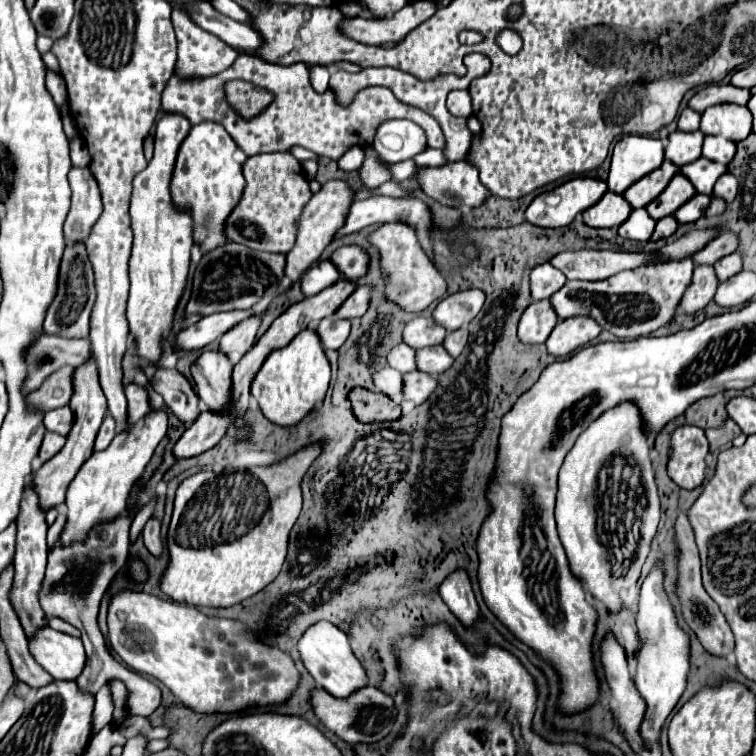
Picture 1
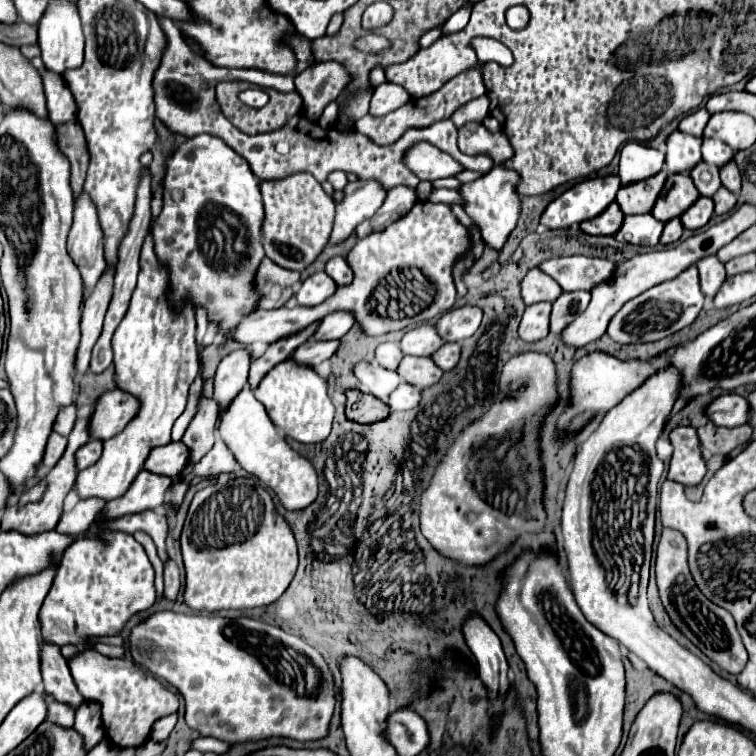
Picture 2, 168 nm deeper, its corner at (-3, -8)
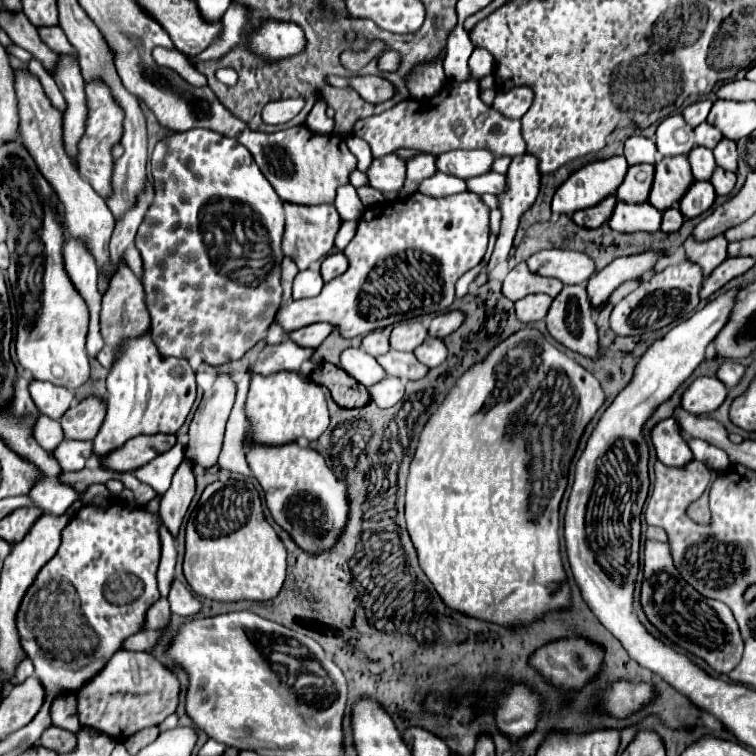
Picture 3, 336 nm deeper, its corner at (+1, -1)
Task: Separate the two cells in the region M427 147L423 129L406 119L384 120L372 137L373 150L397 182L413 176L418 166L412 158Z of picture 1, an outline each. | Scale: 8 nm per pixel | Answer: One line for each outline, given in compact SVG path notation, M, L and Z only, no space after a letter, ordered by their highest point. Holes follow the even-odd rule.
M406 119L384 120L372 137L372 148L380 156L381 162L407 161L427 147L423 129Z
M413 159L402 161L399 163L387 163L383 162L391 174L392 180L397 182L403 182L413 176L414 172L417 171L417 164L413 162Z

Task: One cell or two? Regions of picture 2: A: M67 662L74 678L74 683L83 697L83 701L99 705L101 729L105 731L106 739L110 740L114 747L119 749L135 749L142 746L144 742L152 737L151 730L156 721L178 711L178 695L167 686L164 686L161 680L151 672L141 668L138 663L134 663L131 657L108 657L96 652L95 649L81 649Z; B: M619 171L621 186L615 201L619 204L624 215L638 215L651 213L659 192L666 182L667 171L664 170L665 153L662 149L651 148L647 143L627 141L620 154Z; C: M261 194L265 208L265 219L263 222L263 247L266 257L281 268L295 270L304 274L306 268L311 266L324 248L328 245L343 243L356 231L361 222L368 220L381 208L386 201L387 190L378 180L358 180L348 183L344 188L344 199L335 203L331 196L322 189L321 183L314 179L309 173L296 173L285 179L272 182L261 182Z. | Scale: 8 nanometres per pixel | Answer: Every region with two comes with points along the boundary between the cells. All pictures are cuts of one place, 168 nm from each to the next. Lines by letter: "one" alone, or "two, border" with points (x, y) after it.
A: one
B: two, border (663, 170), (643, 178), (623, 185)
C: two, border (336, 203), (332, 230), (328, 238), (329, 244)

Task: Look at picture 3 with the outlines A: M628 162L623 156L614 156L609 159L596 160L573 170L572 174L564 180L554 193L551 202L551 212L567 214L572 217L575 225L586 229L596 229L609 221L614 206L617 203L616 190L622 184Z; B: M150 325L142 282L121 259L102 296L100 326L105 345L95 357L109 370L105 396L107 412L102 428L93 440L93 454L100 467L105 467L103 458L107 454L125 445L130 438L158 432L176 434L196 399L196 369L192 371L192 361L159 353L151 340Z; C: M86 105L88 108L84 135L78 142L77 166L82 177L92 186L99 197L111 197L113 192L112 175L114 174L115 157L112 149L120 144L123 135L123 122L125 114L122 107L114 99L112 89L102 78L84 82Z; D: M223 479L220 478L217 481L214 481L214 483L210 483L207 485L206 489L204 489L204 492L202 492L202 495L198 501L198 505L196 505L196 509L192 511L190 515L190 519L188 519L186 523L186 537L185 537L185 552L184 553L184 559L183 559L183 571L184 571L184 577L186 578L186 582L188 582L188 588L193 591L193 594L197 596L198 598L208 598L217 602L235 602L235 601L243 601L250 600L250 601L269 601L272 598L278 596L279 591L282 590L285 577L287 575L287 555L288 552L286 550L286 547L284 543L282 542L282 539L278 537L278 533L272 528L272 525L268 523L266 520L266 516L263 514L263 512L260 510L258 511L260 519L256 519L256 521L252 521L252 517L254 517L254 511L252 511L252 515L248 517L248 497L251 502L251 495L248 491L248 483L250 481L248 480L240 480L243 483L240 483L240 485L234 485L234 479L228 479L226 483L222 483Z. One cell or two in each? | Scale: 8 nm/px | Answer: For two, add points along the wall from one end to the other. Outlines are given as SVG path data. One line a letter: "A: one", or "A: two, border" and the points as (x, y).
A: two, border (614, 195), (608, 194), (596, 204), (577, 210), (572, 216)
B: two, border (148, 330), (140, 335), (124, 339), (115, 348), (109, 370)
C: one
D: one

